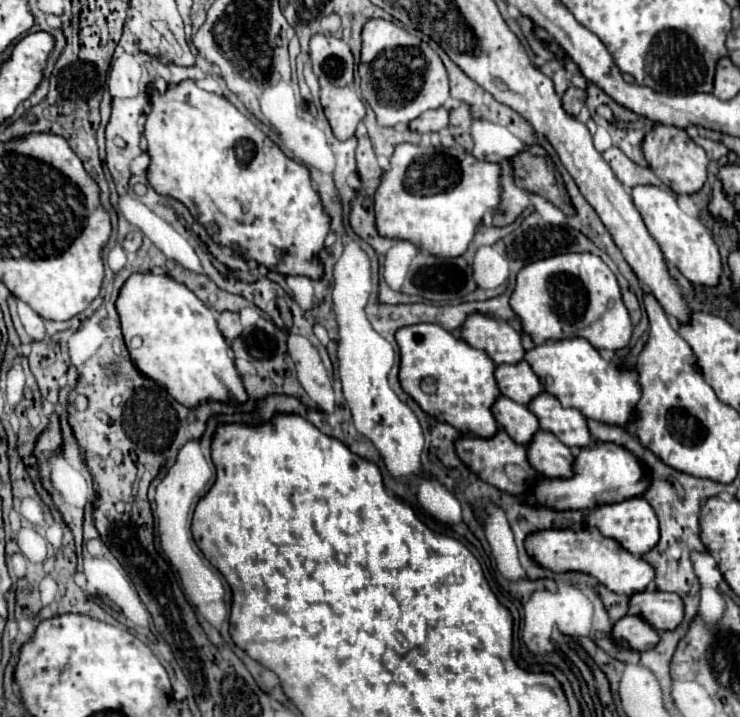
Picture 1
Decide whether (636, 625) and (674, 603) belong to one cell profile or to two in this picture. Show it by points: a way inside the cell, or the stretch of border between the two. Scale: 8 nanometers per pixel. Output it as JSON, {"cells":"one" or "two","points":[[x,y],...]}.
{"cells":"two","points":[[636,611],[640,613],[641,616],[646,617],[646,619],[650,621],[650,623],[654,625],[654,627],[658,629],[658,631],[661,634]]}

